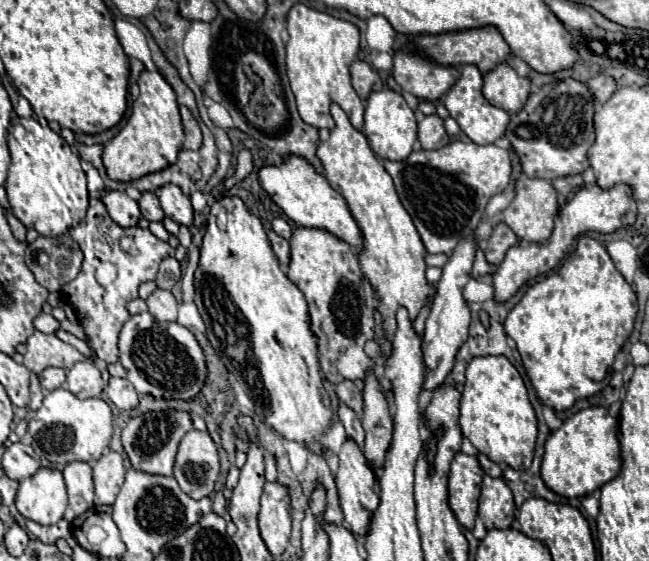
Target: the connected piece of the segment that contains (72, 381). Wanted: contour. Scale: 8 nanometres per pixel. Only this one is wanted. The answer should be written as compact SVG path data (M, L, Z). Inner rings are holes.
M92 361L76 363L66 371L66 389L78 399L100 397L102 395L102 377Z

